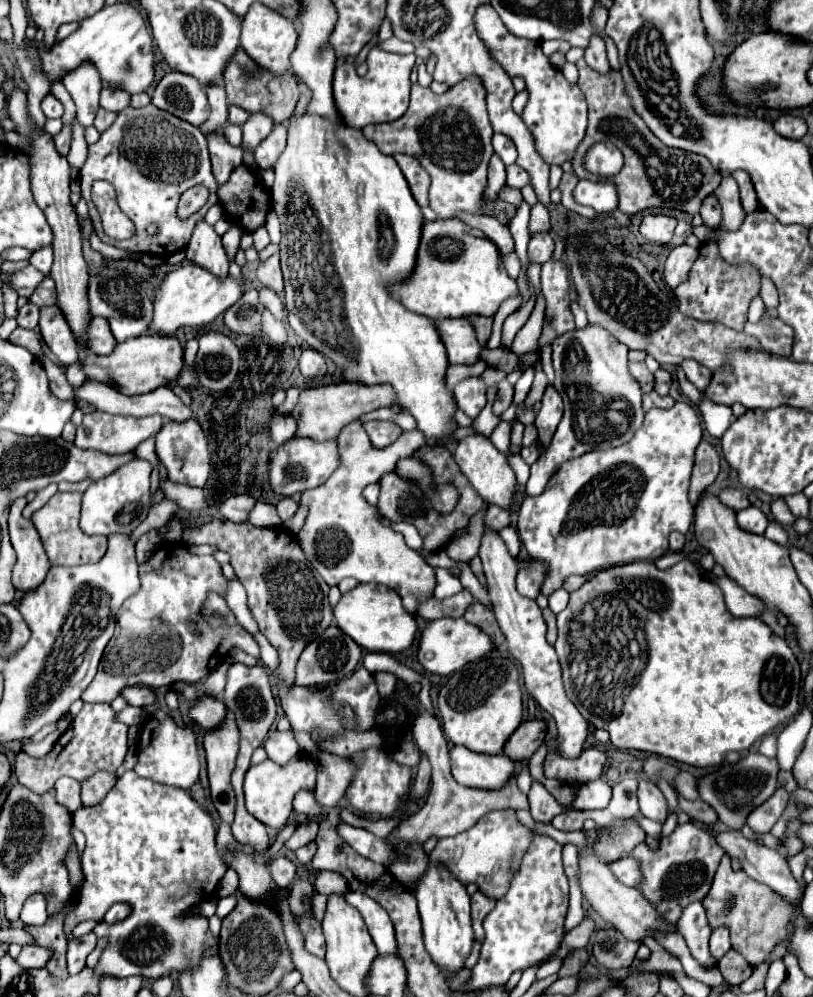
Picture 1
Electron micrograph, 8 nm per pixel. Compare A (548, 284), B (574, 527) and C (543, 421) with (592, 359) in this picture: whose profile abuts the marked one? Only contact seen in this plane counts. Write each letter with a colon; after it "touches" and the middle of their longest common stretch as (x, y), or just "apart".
A: touches (562, 333)
B: touches (584, 453)
C: touches (560, 419)

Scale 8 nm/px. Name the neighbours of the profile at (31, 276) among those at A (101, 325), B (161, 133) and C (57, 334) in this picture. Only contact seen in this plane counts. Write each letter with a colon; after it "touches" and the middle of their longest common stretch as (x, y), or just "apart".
A: apart
B: apart
C: apart

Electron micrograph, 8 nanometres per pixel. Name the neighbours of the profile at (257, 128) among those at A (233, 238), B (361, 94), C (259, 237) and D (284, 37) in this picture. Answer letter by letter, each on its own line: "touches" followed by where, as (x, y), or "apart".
A: apart
B: apart
C: apart
D: apart

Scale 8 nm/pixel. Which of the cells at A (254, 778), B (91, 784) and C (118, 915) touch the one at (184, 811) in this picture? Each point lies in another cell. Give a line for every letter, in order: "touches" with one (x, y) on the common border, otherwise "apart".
A: apart
B: touches (104, 795)
C: touches (118, 921)

